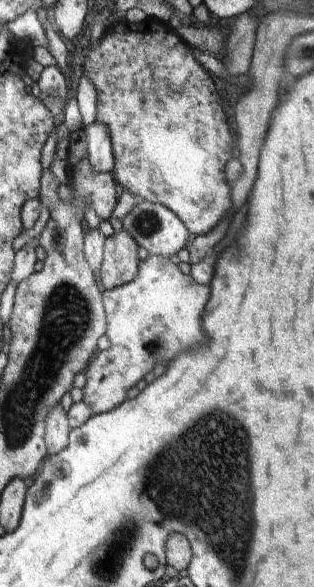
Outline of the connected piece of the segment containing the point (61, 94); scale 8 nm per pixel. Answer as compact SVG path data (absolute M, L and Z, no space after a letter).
M48 66L41 71L38 80L40 101L55 116L63 113L69 100L68 76L54 66Z

